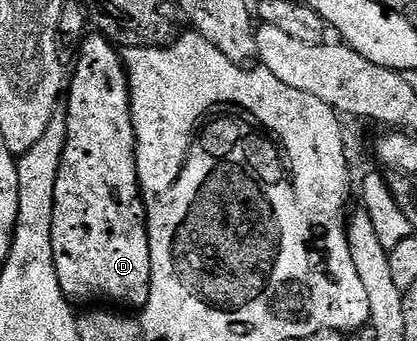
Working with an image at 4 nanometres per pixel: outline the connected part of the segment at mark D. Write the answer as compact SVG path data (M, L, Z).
M102 35L88 36L86 40L78 46L77 62L74 64L73 70L75 74L70 74L69 88L66 90L68 97L68 133L67 142L65 143L63 157L60 159L59 172L56 175L56 197L55 206L53 207L53 225L52 225L52 249L53 263L57 267L57 283L61 283L61 291L64 297L72 303L78 301L112 301L112 306L123 307L119 305L128 305L129 308L135 309L131 311L142 310L143 304L149 299L149 287L151 286L151 256L149 255L149 235L147 234L147 208L143 206L143 193L139 189L139 172L137 171L137 159L135 158L135 128L133 127L133 119L131 118L131 86L127 83L127 66L124 58L121 56L120 50L112 45L106 37Z

